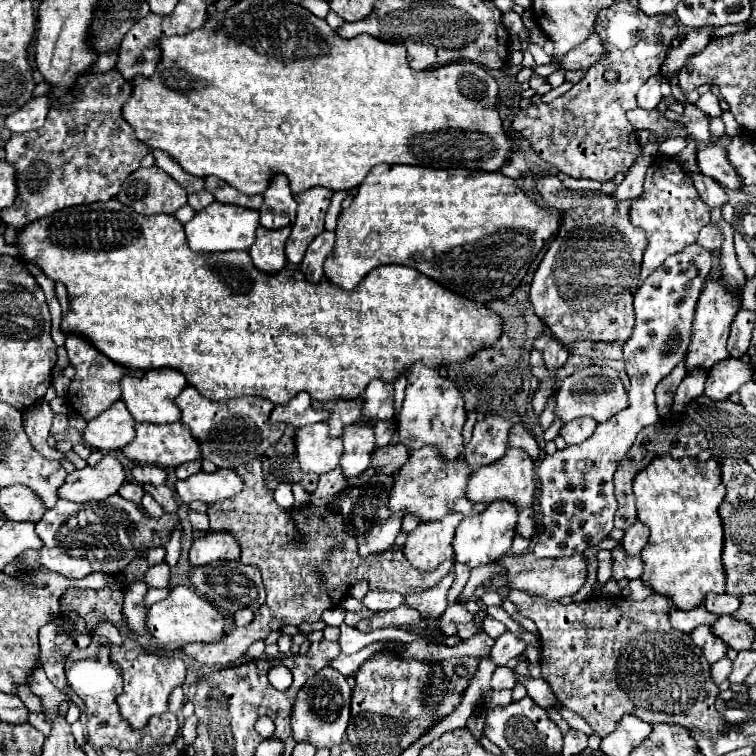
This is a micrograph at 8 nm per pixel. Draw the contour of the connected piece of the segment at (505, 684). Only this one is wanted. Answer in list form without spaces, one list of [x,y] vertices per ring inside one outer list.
[[[496,667],[492,681],[490,681],[492,689],[512,689],[516,685],[518,685],[518,681],[516,681],[516,675],[512,673],[510,667]]]

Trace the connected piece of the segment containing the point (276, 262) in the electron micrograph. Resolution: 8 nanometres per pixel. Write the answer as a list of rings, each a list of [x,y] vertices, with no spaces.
[[[258,227],[256,231],[256,241],[248,249],[248,255],[254,263],[256,269],[264,273],[276,273],[282,267],[286,267],[284,259],[284,243],[290,235],[290,229],[280,229],[280,231],[268,231],[264,227]]]

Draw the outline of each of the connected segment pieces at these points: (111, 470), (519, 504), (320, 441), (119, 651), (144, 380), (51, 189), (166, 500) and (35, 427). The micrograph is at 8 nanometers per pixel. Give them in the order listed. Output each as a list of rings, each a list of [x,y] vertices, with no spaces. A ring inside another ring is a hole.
[[[104,455],[104,459],[96,465],[86,465],[84,469],[72,471],[66,477],[64,487],[58,489],[58,497],[74,503],[102,501],[114,495],[124,481],[126,471],[120,461],[112,455]]]
[[[506,451],[504,459],[492,463],[492,467],[480,467],[472,471],[466,483],[466,497],[472,503],[494,503],[494,501],[510,501],[518,509],[518,523],[516,523],[516,533],[530,539],[536,533],[536,523],[534,523],[534,491],[536,491],[536,473],[534,473],[534,461],[528,459],[522,451]]]
[[[316,423],[296,429],[294,447],[296,447],[296,459],[300,471],[318,473],[318,475],[336,469],[342,451],[340,439],[328,437],[326,423]]]
[[[128,639],[122,647],[112,647],[110,661],[122,669],[124,677],[124,689],[116,697],[116,705],[120,709],[120,717],[132,727],[142,729],[150,721],[150,717],[160,715],[168,709],[168,697],[174,687],[184,683],[186,677],[186,665],[182,661],[174,661],[170,657],[140,657],[144,655],[144,649]]]
[[[152,369],[152,371],[146,371],[144,377],[126,375],[120,381],[122,401],[128,407],[130,415],[134,417],[134,421],[146,421],[146,423],[174,423],[174,421],[180,421],[180,411],[176,411],[174,399],[180,395],[180,391],[186,385],[188,383],[186,383],[184,375],[180,375],[180,371],[172,371],[172,369]]]
[[[116,69],[80,77],[72,93],[74,101],[62,103],[60,107],[52,107],[48,111],[48,119],[42,129],[12,133],[10,141],[4,147],[4,159],[14,167],[16,173],[16,201],[12,203],[12,207],[2,211],[2,221],[14,229],[22,229],[32,221],[48,217],[66,207],[114,199],[120,191],[122,181],[140,167],[140,161],[148,153],[148,147],[136,139],[132,127],[122,117],[122,107],[132,95],[132,83],[128,83]]]
[[[146,484],[143,486],[145,492],[150,493],[167,513],[176,513],[179,505],[174,493],[165,485],[154,486]]]
[[[40,401],[34,403],[30,409],[24,411],[24,431],[32,443],[32,447],[36,451],[40,451],[42,457],[46,459],[66,459],[65,453],[58,453],[54,447],[50,447],[46,443],[48,435],[50,435],[50,425],[52,425],[52,409],[48,405],[48,401]]]

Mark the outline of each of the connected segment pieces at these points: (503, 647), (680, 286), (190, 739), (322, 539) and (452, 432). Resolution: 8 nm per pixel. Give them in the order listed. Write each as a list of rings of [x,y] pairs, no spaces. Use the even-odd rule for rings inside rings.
[[[506,631],[502,637],[496,639],[494,647],[492,647],[492,661],[496,665],[506,665],[512,657],[522,655],[526,649],[526,645],[510,631]]]
[[[692,245],[686,247],[682,253],[676,253],[672,257],[668,257],[636,291],[634,295],[634,311],[636,311],[636,327],[632,333],[632,339],[628,339],[628,343],[624,343],[624,361],[626,361],[626,373],[630,377],[630,405],[628,409],[616,413],[612,419],[608,419],[608,423],[600,423],[594,431],[594,435],[590,439],[586,439],[584,443],[580,443],[578,447],[566,447],[562,451],[556,451],[554,455],[546,455],[540,461],[538,467],[538,479],[540,479],[540,497],[538,497],[538,505],[540,505],[540,529],[534,541],[534,549],[532,553],[540,559],[548,557],[548,559],[558,559],[558,557],[572,557],[572,555],[580,555],[586,549],[598,545],[602,539],[606,539],[612,531],[612,519],[616,513],[616,499],[614,499],[614,485],[612,485],[612,475],[618,467],[618,461],[626,455],[626,451],[632,447],[636,435],[648,427],[654,425],[660,417],[656,411],[656,401],[654,401],[654,389],[660,383],[660,379],[664,379],[674,367],[676,363],[680,363],[686,355],[688,343],[690,343],[690,335],[692,335],[692,315],[696,311],[696,303],[700,297],[700,291],[706,283],[708,271],[712,265],[712,253],[710,251],[702,251],[700,245]]]
[[[194,715],[182,721],[180,733],[182,733],[182,737],[184,737],[186,745],[188,745],[188,743],[194,743],[194,739],[196,739],[196,725],[198,725],[198,719],[196,719]]]
[[[252,459],[240,465],[236,473],[242,477],[244,487],[232,499],[210,505],[210,531],[226,531],[236,537],[236,541],[240,543],[242,561],[260,569],[268,597],[266,603],[256,611],[256,617],[250,625],[234,627],[224,639],[220,639],[220,643],[182,645],[180,651],[194,661],[206,665],[236,663],[254,641],[266,639],[270,631],[276,631],[282,625],[320,621],[322,611],[334,607],[342,597],[346,597],[348,585],[354,585],[356,581],[366,579],[372,591],[396,591],[406,595],[412,591],[429,589],[429,578],[433,578],[433,582],[439,582],[446,573],[450,573],[454,565],[454,561],[444,561],[436,571],[420,573],[404,559],[400,551],[394,549],[362,559],[360,555],[356,555],[354,539],[344,535],[342,515],[330,513],[326,507],[318,511],[312,507],[304,507],[300,511],[278,507],[274,503],[272,491],[262,479],[260,459]],[[330,549],[334,549],[334,555]]]
[[[414,363],[408,371],[406,397],[398,415],[400,443],[410,449],[434,445],[444,459],[456,459],[462,453],[462,425],[466,421],[464,399],[456,383],[438,373],[438,369],[424,367],[424,363]]]

